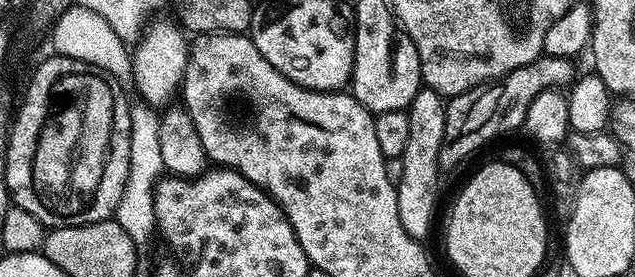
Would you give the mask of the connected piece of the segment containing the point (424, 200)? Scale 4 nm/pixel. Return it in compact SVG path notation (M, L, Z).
M429 88L416 92L412 104L408 108L408 144L402 153L402 171L396 184L396 208L400 212L400 224L404 224L404 232L419 240L426 240L430 229L434 226L434 209L438 206L438 152L444 140L444 124L446 123L446 102L443 95Z

